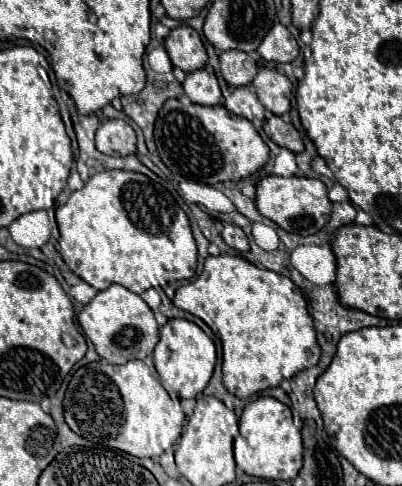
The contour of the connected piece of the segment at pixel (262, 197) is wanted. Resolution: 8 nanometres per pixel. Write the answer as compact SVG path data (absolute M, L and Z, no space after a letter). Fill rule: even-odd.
M268 175L260 179L256 185L256 209L280 225L288 233L296 235L314 235L318 233L330 219L332 203L328 199L328 189L318 177L278 177Z

